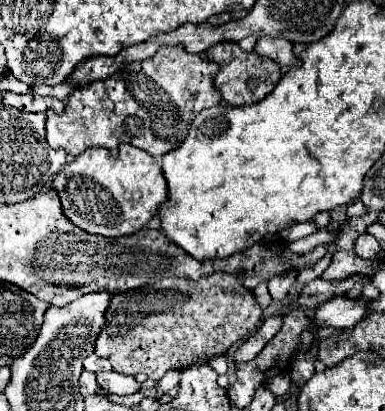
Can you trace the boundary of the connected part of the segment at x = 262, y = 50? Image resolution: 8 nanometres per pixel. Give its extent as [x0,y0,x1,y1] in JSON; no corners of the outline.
[255,37,299,67]

